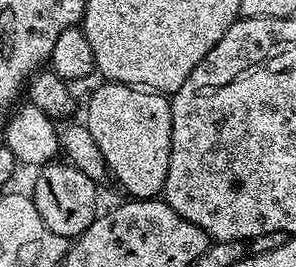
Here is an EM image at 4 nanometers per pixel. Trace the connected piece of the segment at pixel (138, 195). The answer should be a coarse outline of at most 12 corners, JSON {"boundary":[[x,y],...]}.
{"boundary":[[102,83],[83,116],[129,198],[162,195],[168,95]]}

